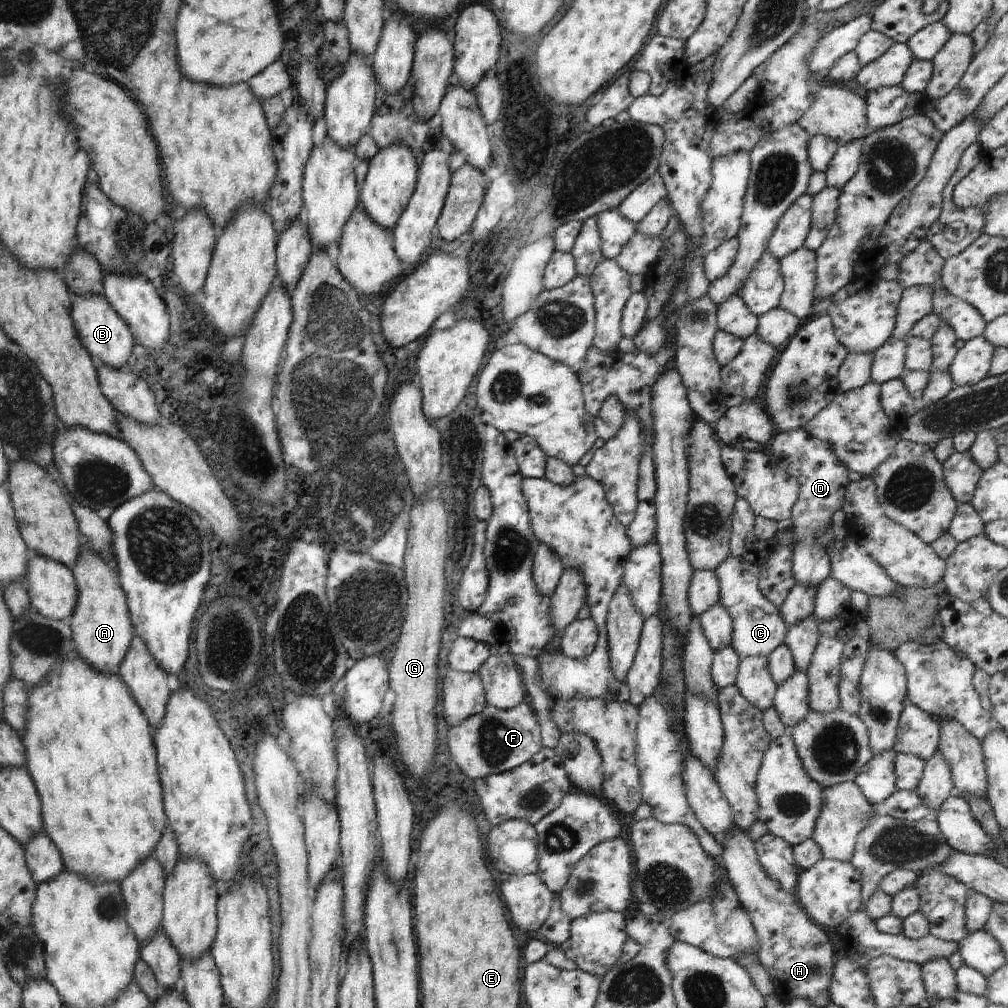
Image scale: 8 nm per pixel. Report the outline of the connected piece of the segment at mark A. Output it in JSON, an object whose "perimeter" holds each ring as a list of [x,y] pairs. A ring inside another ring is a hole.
{"perimeter":[[[87,541],[82,544],[82,551],[76,564],[68,568],[72,570],[78,588],[78,602],[74,614],[68,619],[76,652],[96,672],[117,674],[134,634],[127,598],[119,586],[117,571],[102,555],[92,552]]]}

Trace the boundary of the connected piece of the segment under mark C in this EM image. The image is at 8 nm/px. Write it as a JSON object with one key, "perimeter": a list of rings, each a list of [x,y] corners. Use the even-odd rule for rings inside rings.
{"perimeter":[[[730,555],[718,568],[716,578],[720,585],[719,603],[728,610],[732,618],[732,648],[740,658],[767,657],[778,646],[784,644],[787,626],[780,614],[779,608],[774,606],[758,588],[759,565],[748,560],[740,560]]]}

